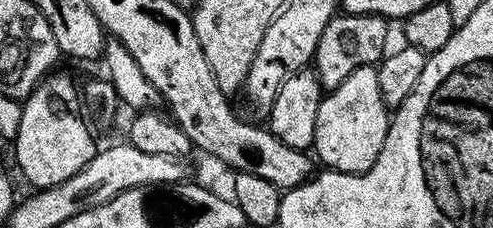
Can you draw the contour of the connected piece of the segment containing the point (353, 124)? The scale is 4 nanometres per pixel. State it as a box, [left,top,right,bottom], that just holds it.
[313,67,391,172]

